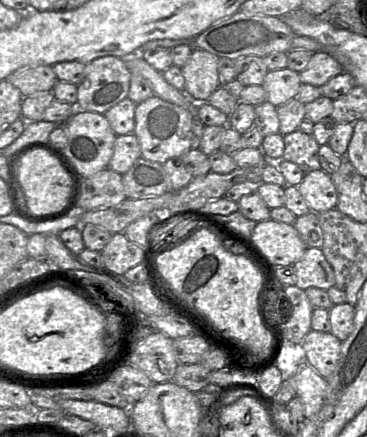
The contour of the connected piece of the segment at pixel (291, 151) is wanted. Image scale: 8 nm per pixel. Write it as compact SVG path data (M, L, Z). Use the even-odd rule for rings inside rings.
M299 129L284 135L284 153L282 160L298 165L304 173L321 168L319 144L313 134L306 134Z

